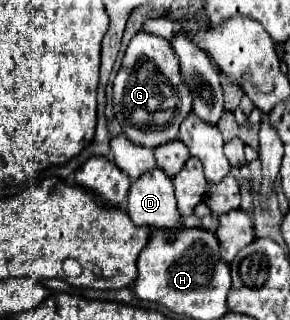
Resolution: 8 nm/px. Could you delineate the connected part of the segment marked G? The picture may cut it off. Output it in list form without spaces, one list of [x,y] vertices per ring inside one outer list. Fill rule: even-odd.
[[[137,32],[125,50],[121,70],[117,72],[117,78],[113,82],[115,118],[123,126],[125,136],[133,144],[145,148],[155,148],[159,144],[175,140],[183,116],[187,116],[193,106],[191,92],[179,74],[179,60],[169,46],[171,44],[165,38]]]

